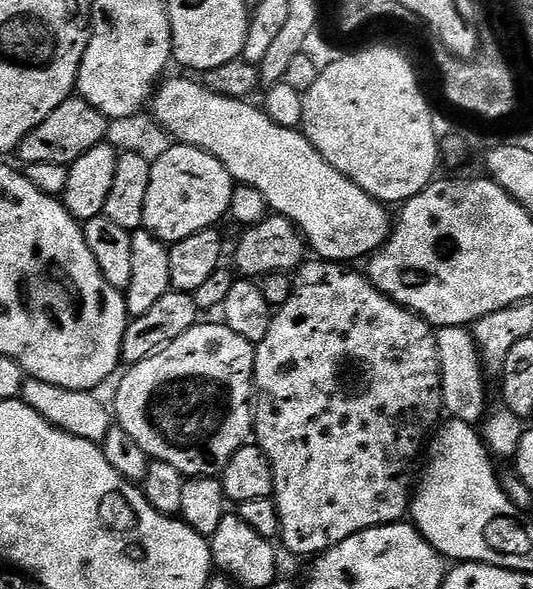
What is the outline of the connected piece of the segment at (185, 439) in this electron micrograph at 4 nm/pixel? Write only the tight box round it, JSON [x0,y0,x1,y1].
[111,325,254,479]

